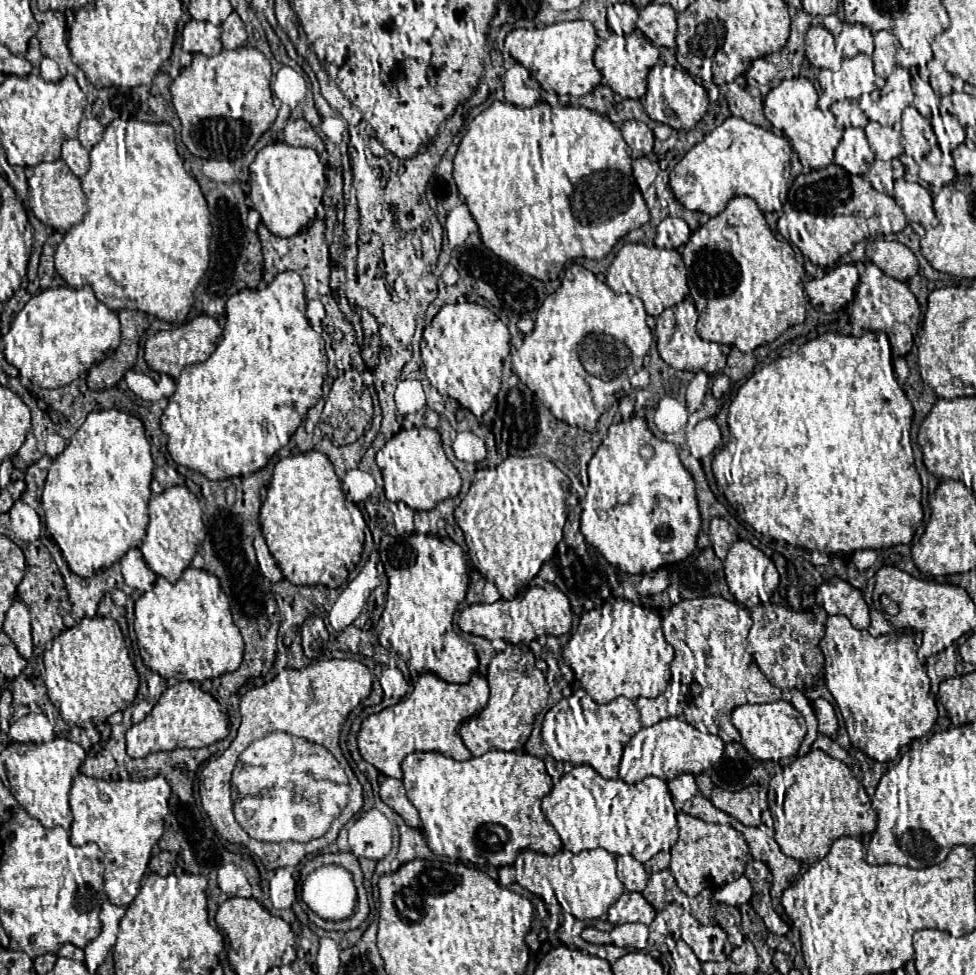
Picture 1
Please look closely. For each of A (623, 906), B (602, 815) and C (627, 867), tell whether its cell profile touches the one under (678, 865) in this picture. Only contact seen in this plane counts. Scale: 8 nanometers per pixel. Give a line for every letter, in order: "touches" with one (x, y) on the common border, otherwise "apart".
A: apart
B: touches (678, 830)
C: apart

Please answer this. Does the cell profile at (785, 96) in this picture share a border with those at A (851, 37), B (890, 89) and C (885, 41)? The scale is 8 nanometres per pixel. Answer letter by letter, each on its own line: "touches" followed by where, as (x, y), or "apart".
A: apart
B: apart
C: apart

